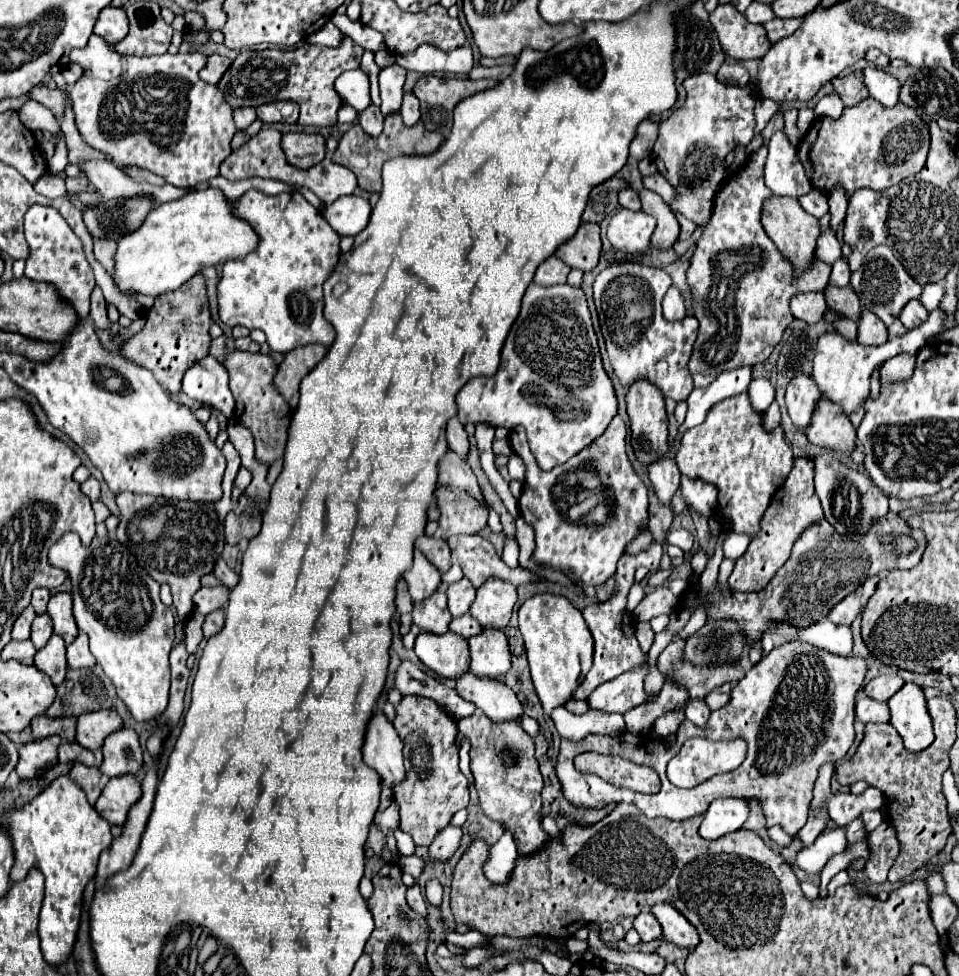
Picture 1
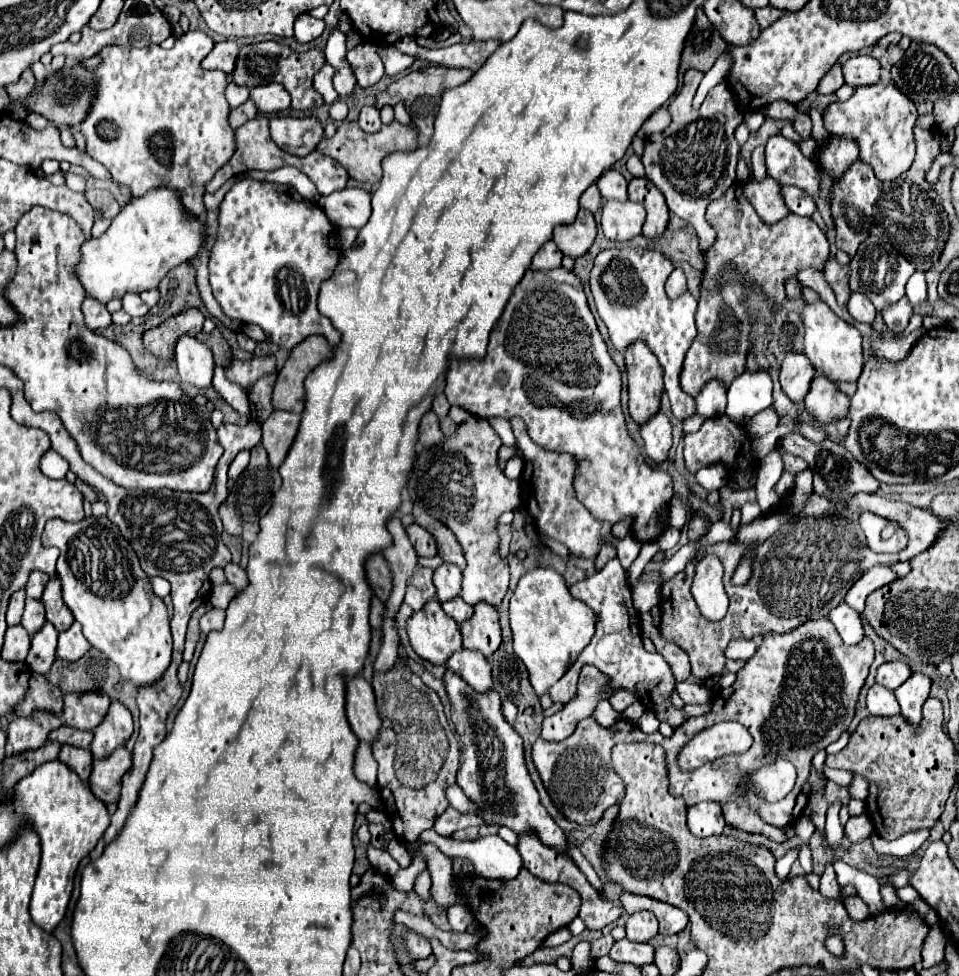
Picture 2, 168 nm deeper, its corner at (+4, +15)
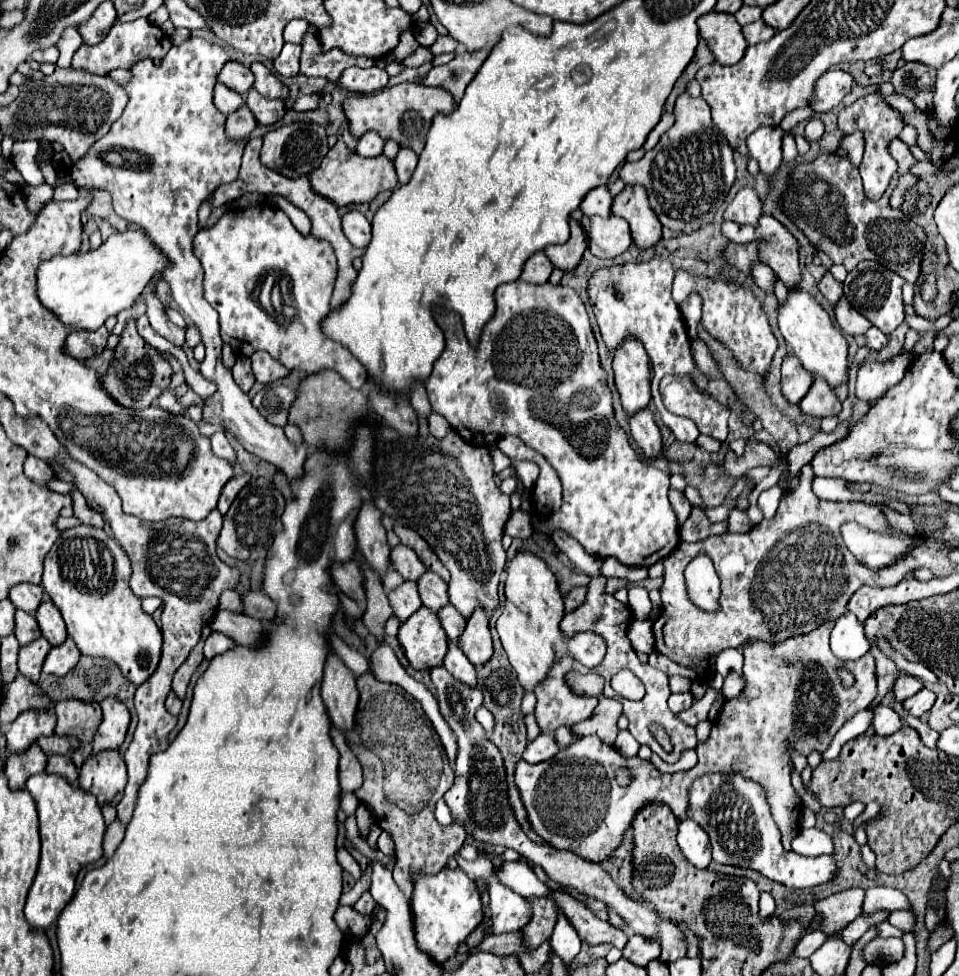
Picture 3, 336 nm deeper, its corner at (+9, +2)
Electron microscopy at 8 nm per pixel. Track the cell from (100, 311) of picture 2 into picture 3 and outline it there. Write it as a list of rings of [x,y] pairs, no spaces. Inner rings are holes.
[[[102,327],[98,331],[70,331],[64,343],[64,353],[86,361],[92,355],[100,355],[106,349],[106,341],[108,341],[108,329]]]

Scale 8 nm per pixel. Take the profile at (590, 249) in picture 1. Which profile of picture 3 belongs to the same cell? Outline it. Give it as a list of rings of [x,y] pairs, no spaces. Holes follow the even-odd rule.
[[[570,219],[570,239],[564,245],[546,247],[544,253],[552,261],[554,267],[558,267],[562,271],[572,271],[580,263],[586,247],[588,247],[588,239],[586,239],[582,225],[574,219]]]

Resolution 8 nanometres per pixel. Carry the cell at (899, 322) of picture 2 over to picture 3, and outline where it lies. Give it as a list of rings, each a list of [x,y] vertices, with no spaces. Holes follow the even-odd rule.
[[[870,327],[868,331],[866,331],[866,347],[870,349],[870,351],[880,351],[884,345],[886,345],[886,335],[884,333],[878,333],[878,329],[876,327]]]

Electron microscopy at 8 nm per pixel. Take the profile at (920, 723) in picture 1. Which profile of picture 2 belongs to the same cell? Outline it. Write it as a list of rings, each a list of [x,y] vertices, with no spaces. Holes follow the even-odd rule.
[[[915,672],[895,690],[895,698],[901,706],[901,714],[913,728],[921,724],[923,718],[921,708],[929,698],[929,688],[931,688],[931,678]]]

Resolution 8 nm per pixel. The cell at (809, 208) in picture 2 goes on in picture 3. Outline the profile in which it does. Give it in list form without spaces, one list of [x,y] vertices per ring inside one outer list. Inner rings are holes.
[[[762,215],[760,223],[756,227],[752,225],[738,225],[732,221],[724,221],[722,223],[722,235],[728,241],[734,243],[746,243],[746,241],[758,241],[758,245],[762,245],[762,249],[758,249],[762,253],[762,261],[764,265],[768,265],[782,281],[788,289],[798,287],[796,283],[800,281],[800,267],[798,267],[798,241],[788,233],[788,229],[784,225],[780,225],[774,217],[770,215]]]

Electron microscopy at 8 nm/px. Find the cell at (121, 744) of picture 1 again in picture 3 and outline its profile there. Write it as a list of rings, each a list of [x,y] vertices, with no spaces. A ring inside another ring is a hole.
[[[106,697],[106,701],[100,703],[104,719],[94,735],[94,753],[106,751],[106,749],[118,749],[126,737],[128,725],[130,725],[130,711],[118,697]]]

